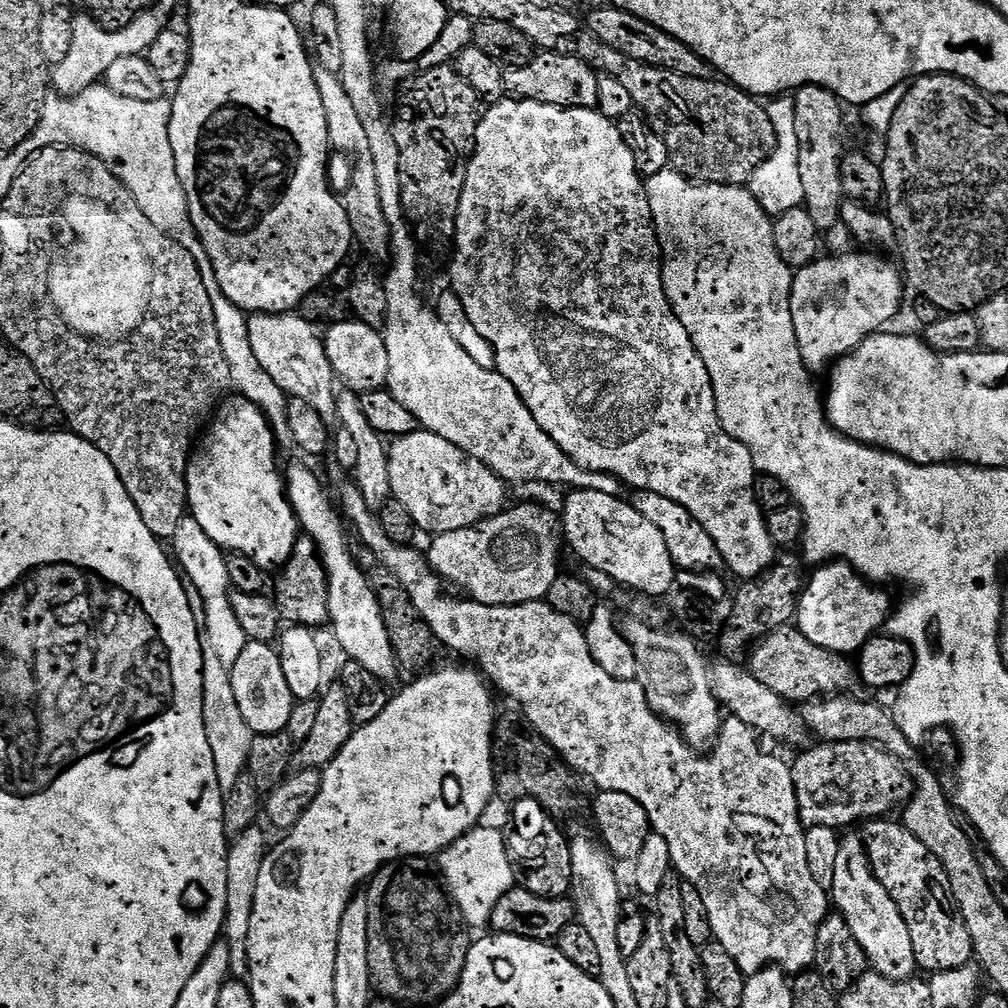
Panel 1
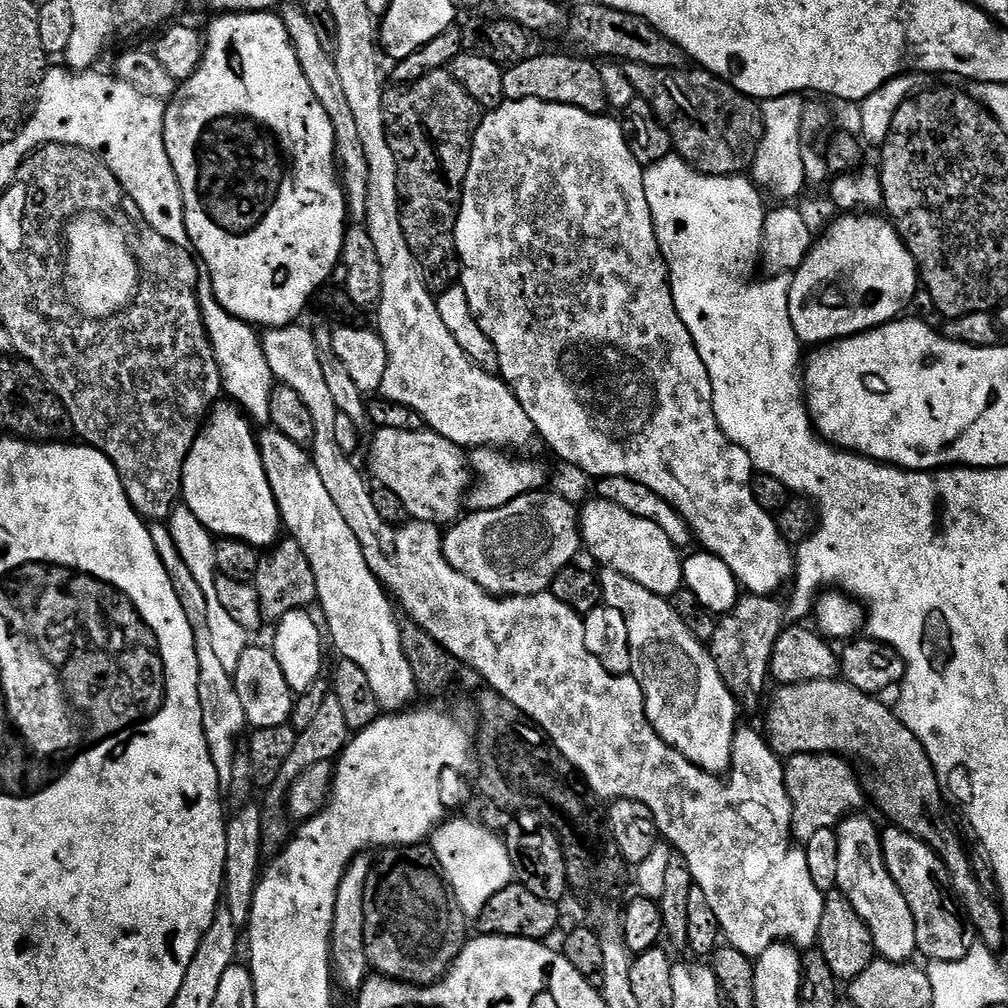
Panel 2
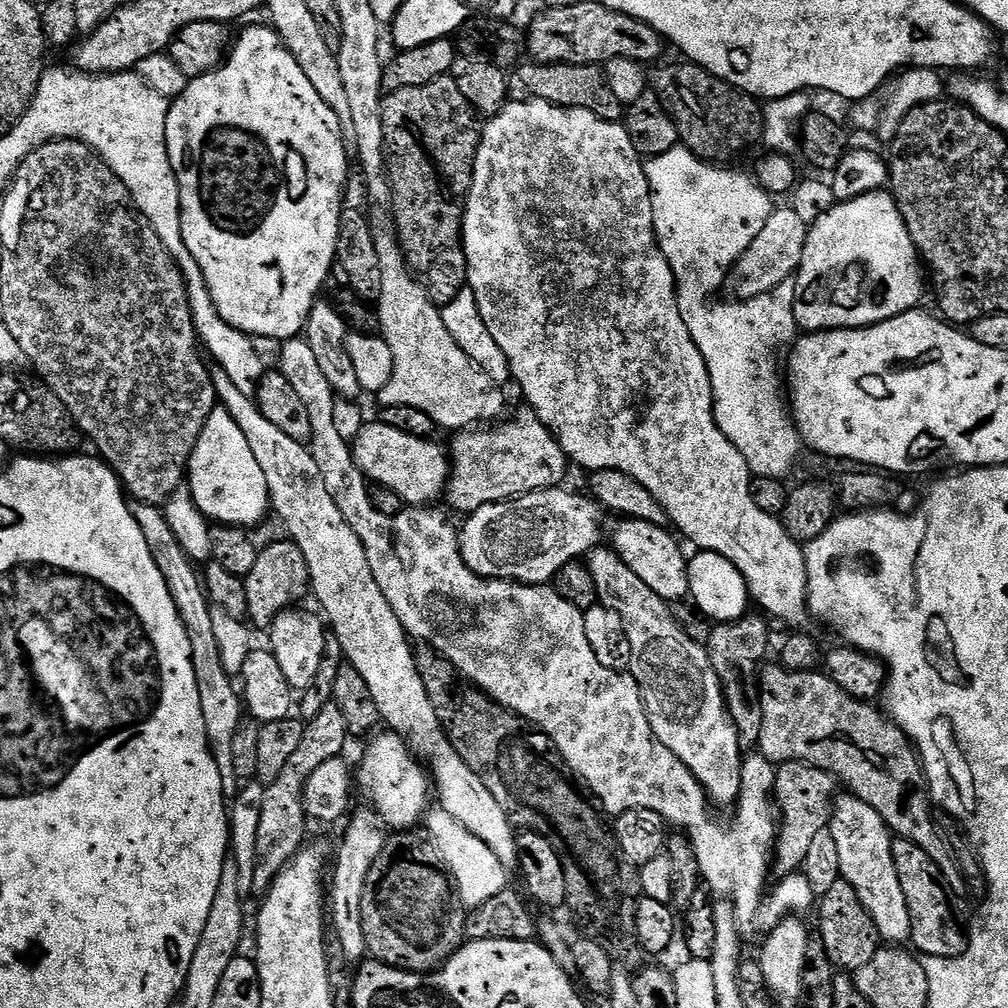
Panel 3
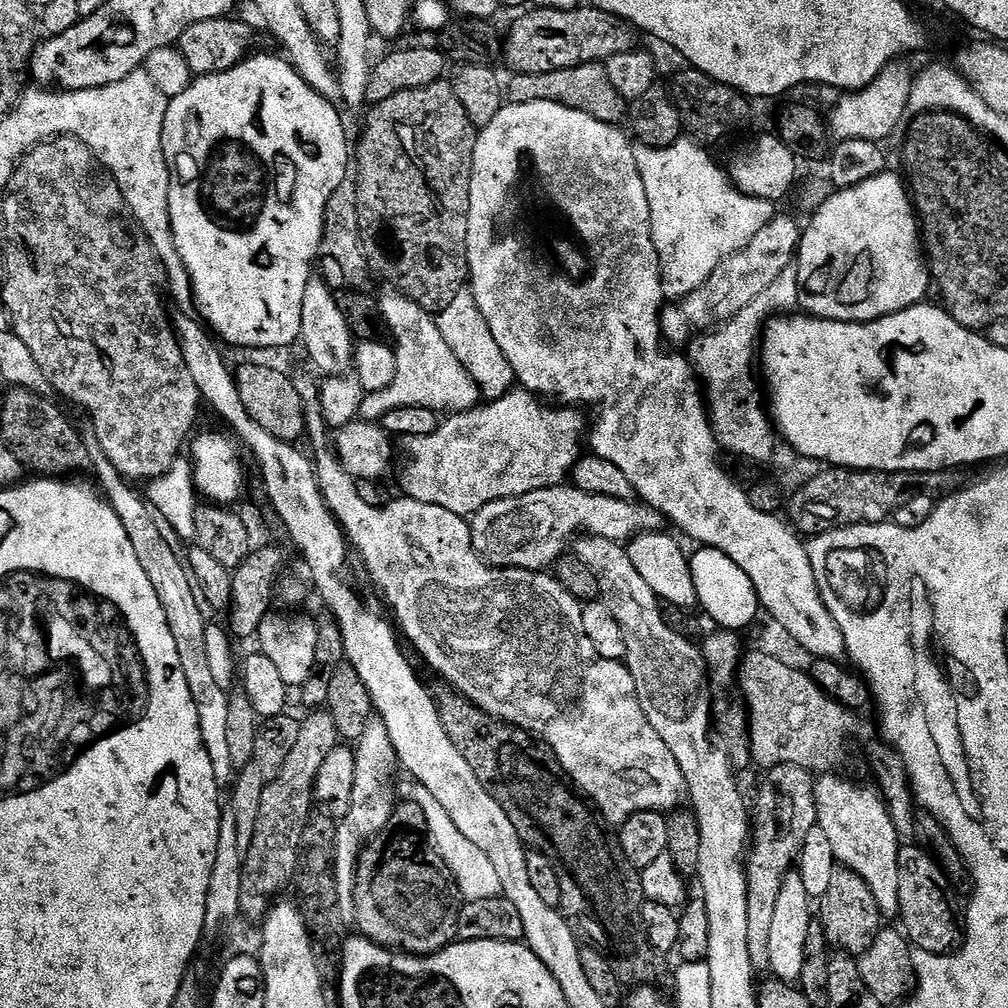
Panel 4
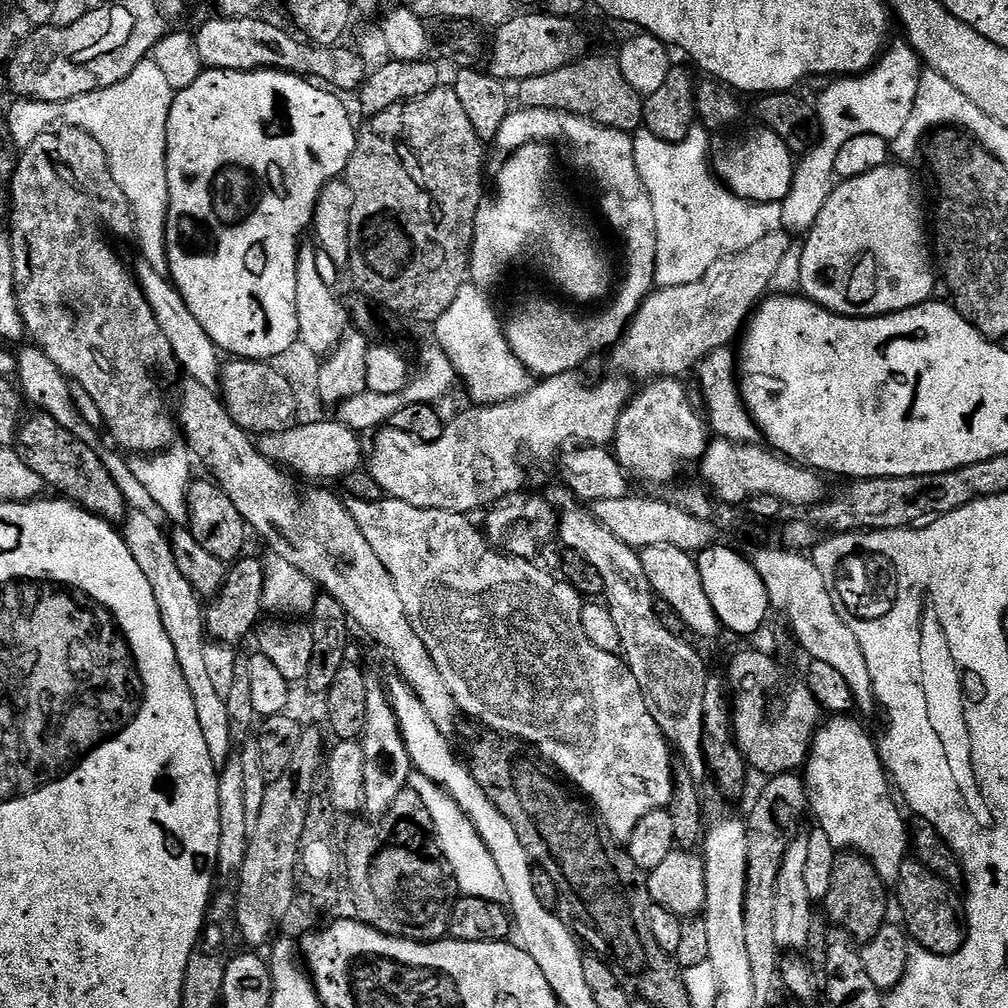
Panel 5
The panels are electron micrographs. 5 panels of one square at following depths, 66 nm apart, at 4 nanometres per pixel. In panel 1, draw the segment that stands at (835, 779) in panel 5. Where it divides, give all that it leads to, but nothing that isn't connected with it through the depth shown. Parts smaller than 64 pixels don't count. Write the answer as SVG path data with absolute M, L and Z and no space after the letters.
M845 835L840 841L830 900L835 911L846 918L858 946L862 946L867 954L871 971L891 980L910 980L917 975L914 942L910 942L910 926L906 926L906 918L902 918L886 886L878 882L872 863L868 860L864 841L859 835Z

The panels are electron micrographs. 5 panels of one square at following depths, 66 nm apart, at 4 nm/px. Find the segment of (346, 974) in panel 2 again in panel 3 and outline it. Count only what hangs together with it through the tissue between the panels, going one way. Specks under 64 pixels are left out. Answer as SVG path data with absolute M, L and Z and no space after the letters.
M355 812L347 821L348 829L344 832L340 853L337 856L335 853L332 876L330 872L330 928L338 942L342 942L342 950L349 962L363 961L368 951L366 933L362 930L362 894L366 890L366 874L370 874L370 866L374 866L378 854L382 854L386 839L386 825L379 812Z

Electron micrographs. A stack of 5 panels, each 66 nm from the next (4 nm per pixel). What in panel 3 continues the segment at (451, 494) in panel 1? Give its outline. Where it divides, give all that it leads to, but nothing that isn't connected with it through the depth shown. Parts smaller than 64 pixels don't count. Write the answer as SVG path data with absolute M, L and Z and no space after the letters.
M379 422L365 423L363 430L358 433L356 439L351 441L352 458L356 461L365 478L373 485L389 488L394 490L404 499L405 505L408 506L428 506L436 499L445 495L448 478L450 475L450 456L440 444L435 444L435 439L415 436L414 434L402 434L402 430L393 430L392 427L386 426Z

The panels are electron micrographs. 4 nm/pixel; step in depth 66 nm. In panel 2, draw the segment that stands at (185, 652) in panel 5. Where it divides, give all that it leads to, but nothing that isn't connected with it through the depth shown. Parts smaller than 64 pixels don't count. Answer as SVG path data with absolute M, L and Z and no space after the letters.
M153 523L151 529L158 558L162 558L162 566L166 566L166 574L170 574L170 582L182 602L182 610L186 610L186 618L190 618L190 626L194 630L194 642L198 654L198 698L202 706L202 726L206 734L210 758L214 758L214 770L218 770L218 782L221 789L227 790L230 786L230 778L234 774L234 758L238 751L236 739L240 735L241 737L245 735L244 728L246 729L248 724L246 710L242 710L242 701L238 698L233 673L226 671L220 665L211 643L206 594L202 594L197 580L191 576L190 569L186 567L186 562L182 562L182 554L178 554L178 546L174 546L174 538L170 534L167 523Z

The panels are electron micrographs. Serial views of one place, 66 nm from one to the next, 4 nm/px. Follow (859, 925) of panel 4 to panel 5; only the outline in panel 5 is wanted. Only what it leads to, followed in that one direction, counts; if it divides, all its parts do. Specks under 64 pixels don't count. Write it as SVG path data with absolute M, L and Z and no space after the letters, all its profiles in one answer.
M851 850L841 851L837 855L834 874L830 878L830 890L822 902L823 911L835 927L844 928L857 942L872 940L889 919L888 900L890 904L890 892L884 879L865 856Z

